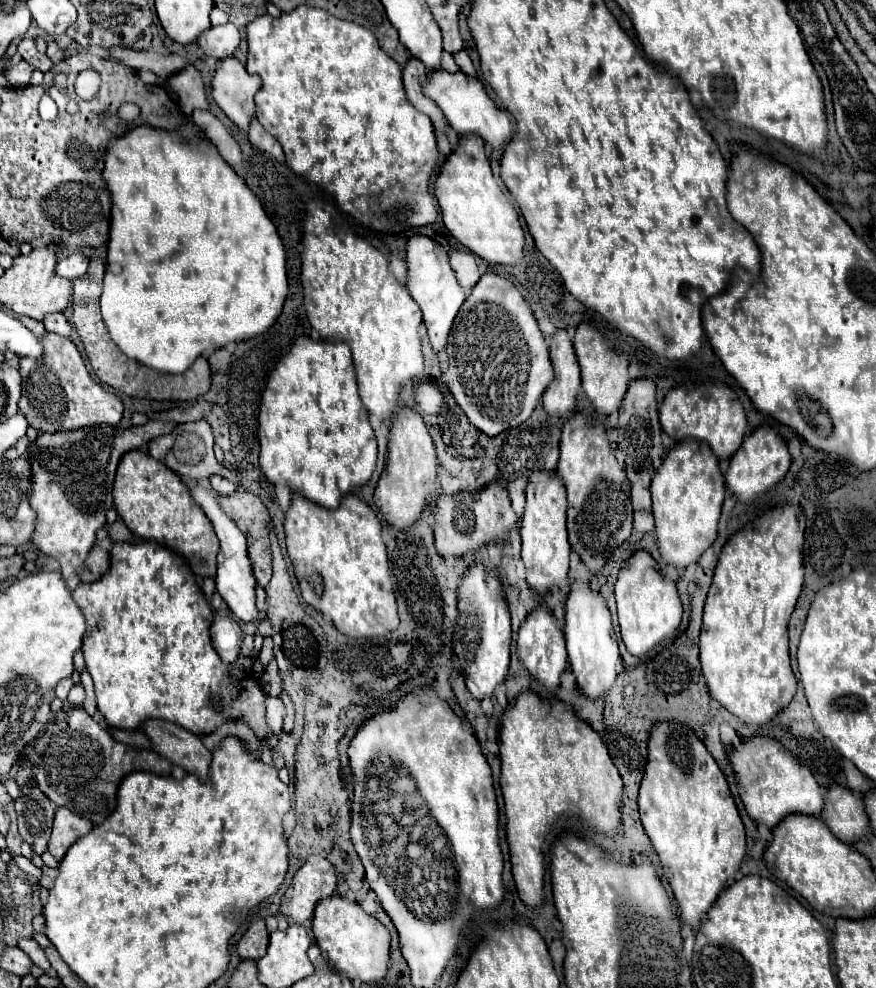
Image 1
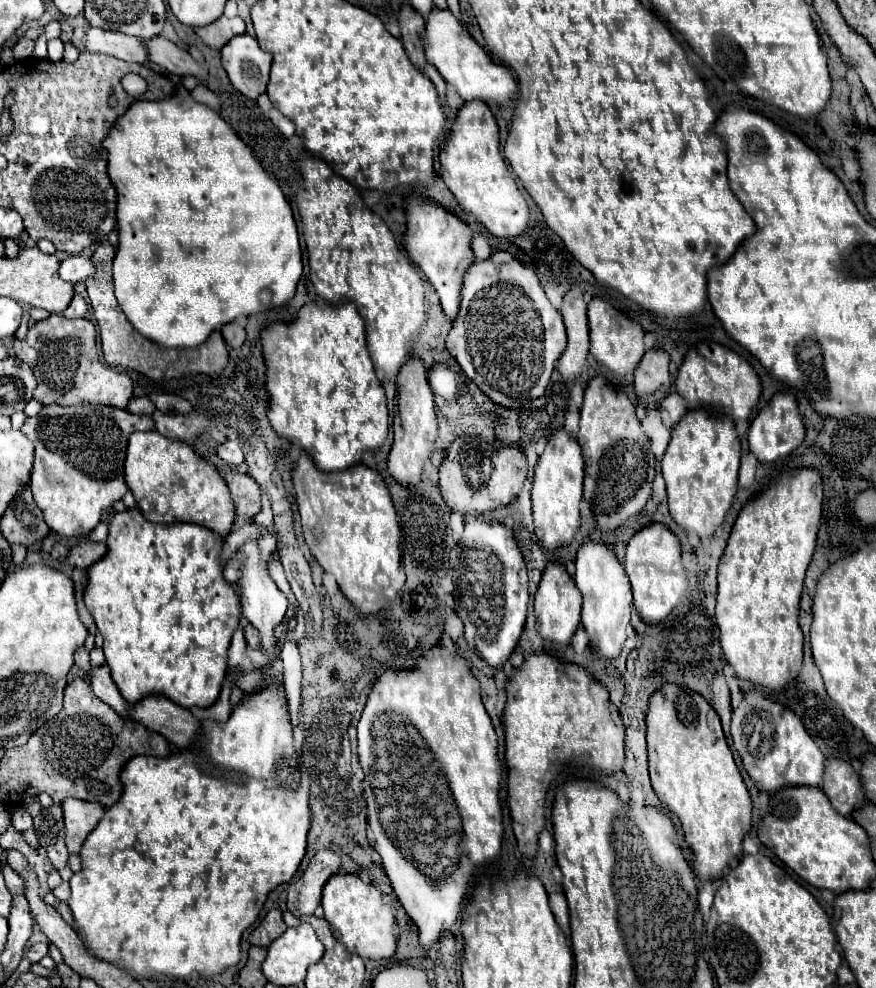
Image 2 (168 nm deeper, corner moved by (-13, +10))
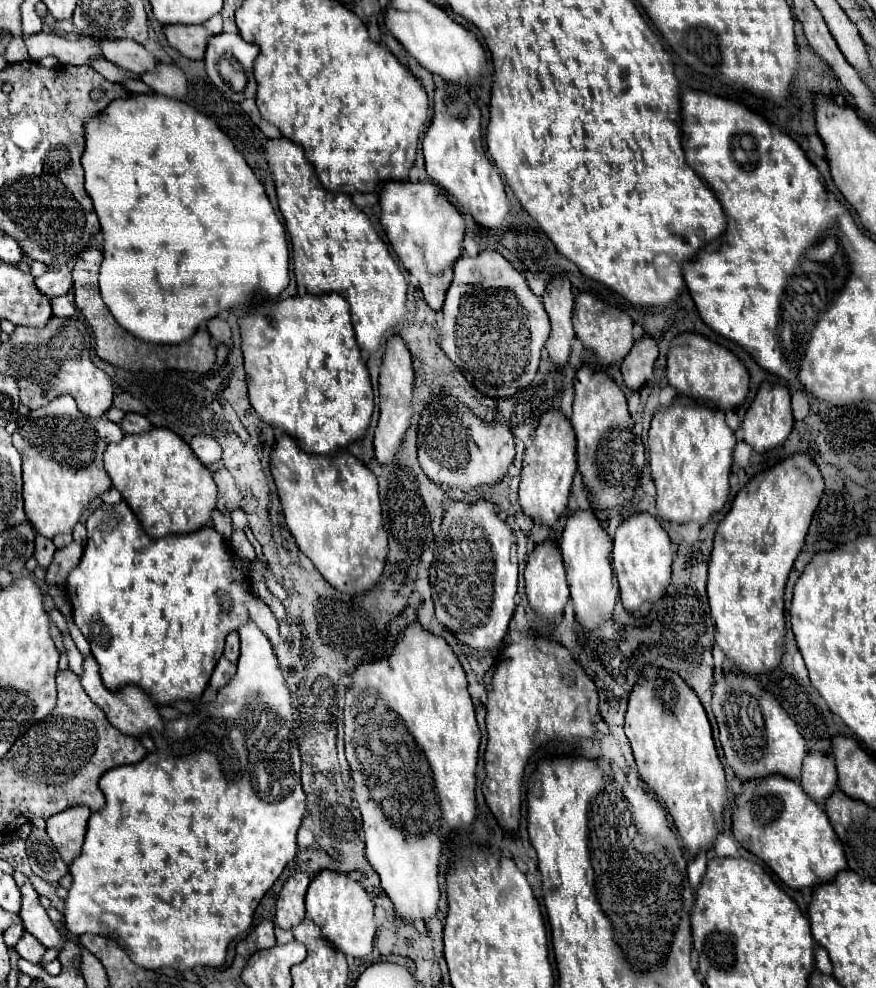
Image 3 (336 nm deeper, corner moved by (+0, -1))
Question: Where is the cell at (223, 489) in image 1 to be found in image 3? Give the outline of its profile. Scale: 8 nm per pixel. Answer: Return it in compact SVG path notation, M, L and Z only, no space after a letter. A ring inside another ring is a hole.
M196 436L190 442L190 448L194 450L194 454L198 456L198 460L204 466L214 466L222 460L222 452L220 452L220 444L210 438L210 436Z

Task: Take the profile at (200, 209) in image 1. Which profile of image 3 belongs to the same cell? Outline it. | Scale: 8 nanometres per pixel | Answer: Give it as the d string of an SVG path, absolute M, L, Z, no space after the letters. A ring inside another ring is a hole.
M160 94L152 96L130 96L126 100L114 100L102 112L102 116L86 124L86 150L82 156L82 166L86 172L86 192L94 202L94 210L100 218L104 236L104 260L100 266L100 292L102 300L110 308L116 322L130 334L152 344L182 344L208 320L216 318L224 310L232 310L248 300L248 294L266 290L268 296L276 298L290 282L288 276L288 244L282 222L278 220L264 186L258 182L244 156L234 148L232 140L218 128L214 120L198 112L186 102L166 98Z

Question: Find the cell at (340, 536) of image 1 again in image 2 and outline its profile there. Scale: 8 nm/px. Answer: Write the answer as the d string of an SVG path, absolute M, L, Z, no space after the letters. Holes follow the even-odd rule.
M305 451L295 463L291 475L303 525L303 537L313 557L325 571L329 571L337 579L339 589L361 615L377 613L389 607L405 585L405 573L401 567L401 531L397 523L397 513L383 477L363 463L339 473L321 473Z

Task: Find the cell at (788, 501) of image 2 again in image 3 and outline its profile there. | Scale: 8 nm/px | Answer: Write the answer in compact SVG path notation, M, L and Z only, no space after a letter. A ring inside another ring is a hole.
M794 454L774 468L752 478L734 498L730 512L720 522L714 538L714 550L708 564L708 604L716 628L716 644L724 656L748 676L774 672L784 656L784 588L796 556L804 546L804 538L812 514L824 492L824 480L818 466L804 454Z

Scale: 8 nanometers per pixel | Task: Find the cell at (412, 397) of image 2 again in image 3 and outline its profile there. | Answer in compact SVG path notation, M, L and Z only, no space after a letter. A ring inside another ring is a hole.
M400 336L390 338L386 346L386 354L382 358L380 366L380 420L374 434L374 448L376 448L376 460L384 466L392 464L396 454L402 450L402 442L406 438L406 432L410 428L412 418L412 384L414 384L414 370L412 360L406 344Z

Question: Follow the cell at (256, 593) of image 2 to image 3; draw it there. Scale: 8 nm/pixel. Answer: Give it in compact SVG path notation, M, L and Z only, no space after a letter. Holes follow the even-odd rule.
M248 620L238 628L242 652L238 658L238 672L234 678L218 690L218 698L210 704L206 704L204 710L198 714L184 714L178 720L168 720L164 734L156 736L156 752L148 754L142 762L130 764L130 766L118 766L114 770L108 770L100 778L100 788L106 796L106 806L100 812L92 812L88 820L88 832L84 838L84 846L80 856L72 862L72 886L68 892L68 898L64 900L64 918L68 924L68 930L81 936L85 933L106 934L112 938L122 938L126 944L126 950L130 952L132 960L146 968L146 970L160 970L160 968L174 968L174 970L192 970L196 966L210 966L210 968L222 968L228 944L250 928L252 914L256 906L260 904L266 890L274 886L282 870L290 860L296 856L296 832L300 826L300 820L304 816L304 804L306 796L300 786L300 752L298 752L298 740L294 734L294 718L292 718L292 702L290 692L286 688L284 676L278 668L274 648L270 646L266 634Z

